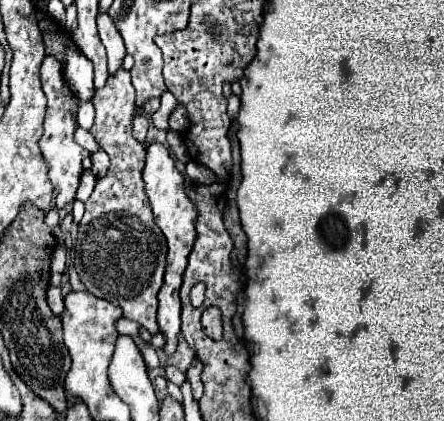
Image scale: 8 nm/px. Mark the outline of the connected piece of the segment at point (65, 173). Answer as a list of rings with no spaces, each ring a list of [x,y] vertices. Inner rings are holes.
[[[46,55],[42,69],[40,69],[40,79],[42,79],[42,89],[48,97],[48,109],[46,109],[46,119],[44,119],[44,135],[40,139],[40,149],[42,157],[48,165],[48,177],[54,187],[54,205],[56,209],[64,209],[70,201],[74,201],[74,193],[78,189],[78,181],[82,175],[82,159],[90,157],[88,151],[84,151],[76,141],[74,141],[74,129],[76,129],[76,109],[78,109],[78,97],[72,93],[68,83],[64,83],[62,75],[62,63]]]

